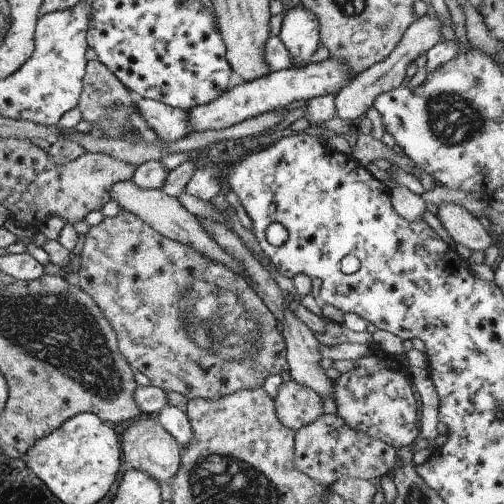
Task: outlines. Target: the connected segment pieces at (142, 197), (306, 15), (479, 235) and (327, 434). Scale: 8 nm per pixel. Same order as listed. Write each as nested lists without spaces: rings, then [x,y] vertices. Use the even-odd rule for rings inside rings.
[[[132,180],[124,182],[116,182],[112,184],[110,188],[110,198],[118,203],[120,210],[135,214],[142,219],[142,222],[149,224],[156,232],[159,232],[162,236],[186,244],[186,246],[192,246],[192,250],[198,250],[200,254],[212,258],[216,262],[222,262],[226,266],[230,266],[236,273],[244,272],[244,268],[232,258],[228,256],[226,250],[222,250],[214,238],[210,238],[206,232],[204,232],[204,226],[198,222],[197,217],[190,214],[180,202],[177,197],[168,196],[164,194],[161,189],[144,189],[138,188]]]
[[[301,3],[283,14],[279,37],[292,54],[294,68],[306,66],[320,45],[320,22],[316,14],[312,14]]]
[[[442,202],[437,208],[436,217],[454,242],[470,248],[472,252],[492,246],[492,236],[480,224],[478,215],[452,202]]]
[[[326,413],[312,424],[302,426],[295,432],[294,452],[296,468],[326,487],[332,486],[338,478],[372,480],[372,478],[390,476],[400,464],[402,457],[398,455],[399,451],[396,447],[380,439],[370,438],[364,432],[356,432],[337,414]]]

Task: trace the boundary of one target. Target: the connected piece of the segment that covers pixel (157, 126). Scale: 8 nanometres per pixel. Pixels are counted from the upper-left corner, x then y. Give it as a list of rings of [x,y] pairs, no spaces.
[[[139,95],[134,98],[134,106],[159,140],[176,142],[195,131],[188,120],[188,111],[172,108],[163,102],[145,99]]]

